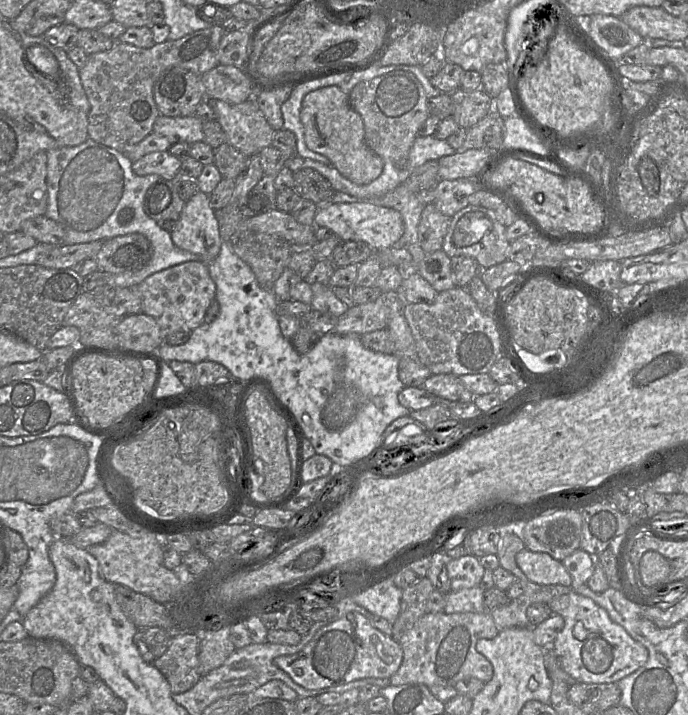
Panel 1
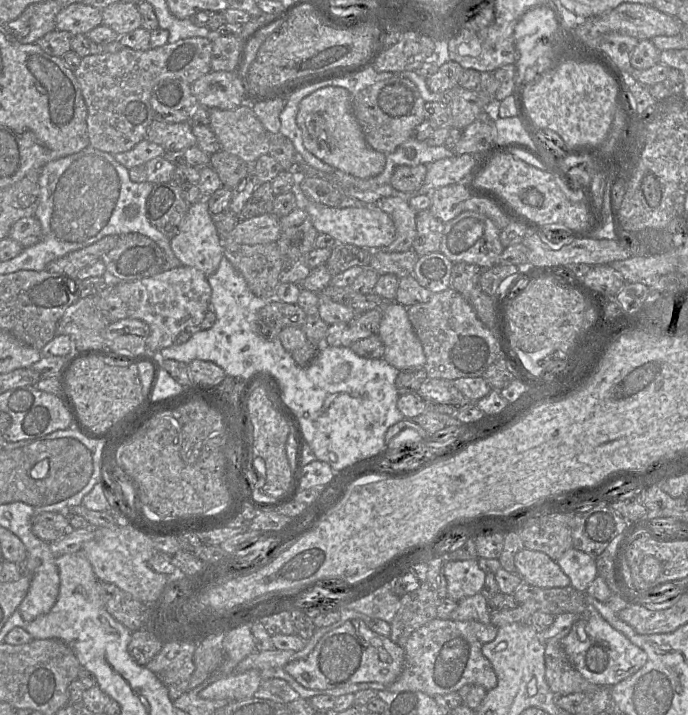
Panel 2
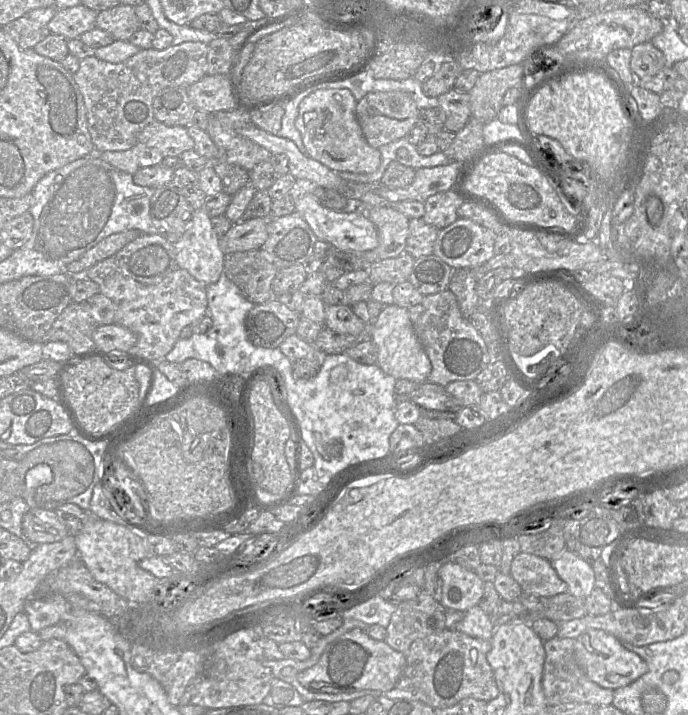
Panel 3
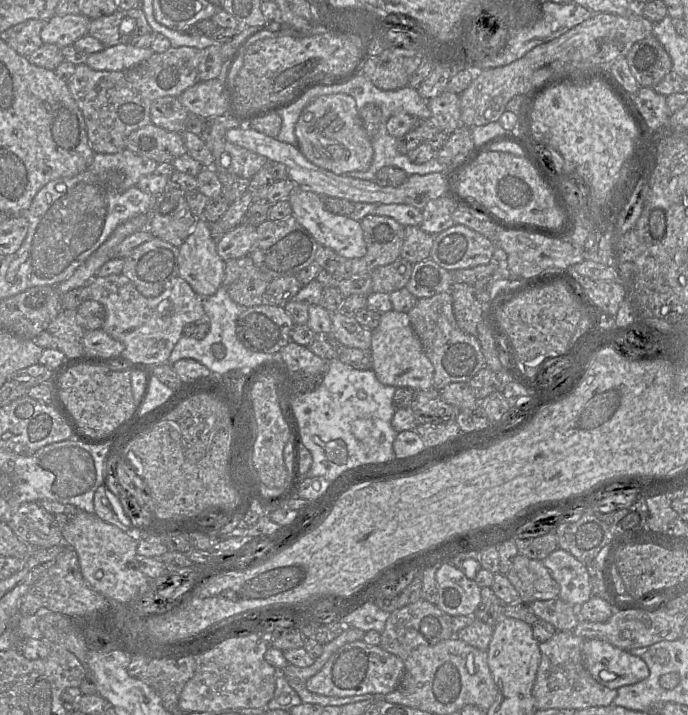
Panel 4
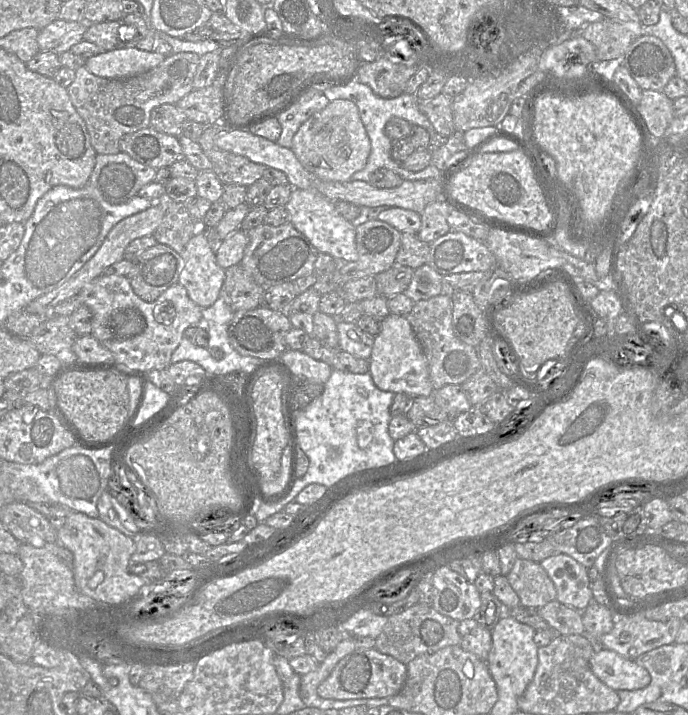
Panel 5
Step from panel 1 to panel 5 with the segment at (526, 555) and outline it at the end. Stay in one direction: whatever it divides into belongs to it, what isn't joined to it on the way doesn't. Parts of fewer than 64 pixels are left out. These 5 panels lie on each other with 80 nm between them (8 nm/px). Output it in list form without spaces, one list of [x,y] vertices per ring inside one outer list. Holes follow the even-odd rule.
[[[518,557],[507,579],[525,607],[539,609],[556,600],[556,588],[540,563]]]

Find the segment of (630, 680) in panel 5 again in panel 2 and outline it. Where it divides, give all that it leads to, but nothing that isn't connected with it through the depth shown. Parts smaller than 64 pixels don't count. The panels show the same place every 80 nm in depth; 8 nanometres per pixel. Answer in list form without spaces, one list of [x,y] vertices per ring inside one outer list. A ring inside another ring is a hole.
[[[587,604],[575,621],[570,633],[561,640],[571,665],[589,682],[599,687],[612,687],[640,670],[647,662],[647,654],[614,629],[594,608]]]

